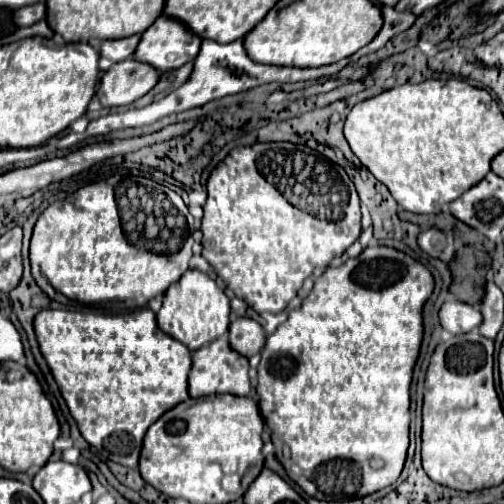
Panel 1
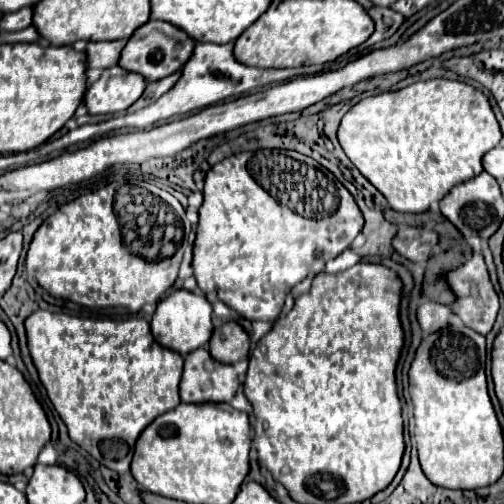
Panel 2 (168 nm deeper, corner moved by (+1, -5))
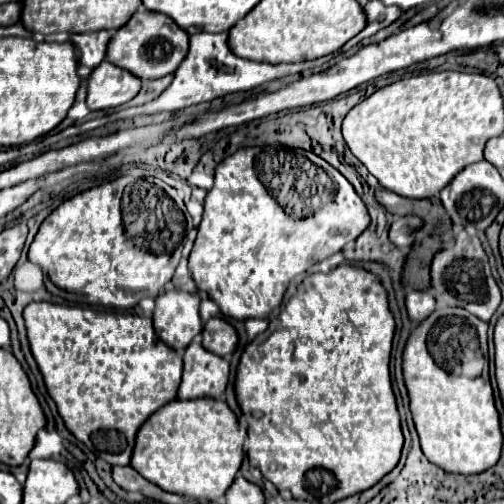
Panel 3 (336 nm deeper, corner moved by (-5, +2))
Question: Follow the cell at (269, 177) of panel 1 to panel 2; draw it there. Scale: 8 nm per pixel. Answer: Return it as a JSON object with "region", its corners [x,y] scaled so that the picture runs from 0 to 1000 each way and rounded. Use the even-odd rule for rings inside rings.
{"region":[[[510,298],[510,302],[478,302],[466,306],[458,313],[446,313],[442,321],[427,325],[411,349],[407,349],[407,377],[403,377],[403,405],[395,413],[395,448],[391,448],[391,472],[387,472],[387,488],[383,488],[383,548],[395,563],[395,571],[403,579],[431,579],[431,591],[450,603],[454,611],[462,611],[474,627],[490,631],[490,635],[530,635],[542,639],[558,615],[562,615],[562,599],[565,587],[577,579],[577,571],[597,560],[601,552],[609,552],[621,540],[637,540],[649,524],[649,516],[673,508],[696,480],[700,472],[716,460],[720,452],[720,425],[708,413],[700,389],[692,385],[692,377],[685,369],[673,365],[673,357],[665,349],[657,349],[657,341],[649,333],[641,333],[629,317],[609,313],[601,306],[589,306],[581,298]]]}

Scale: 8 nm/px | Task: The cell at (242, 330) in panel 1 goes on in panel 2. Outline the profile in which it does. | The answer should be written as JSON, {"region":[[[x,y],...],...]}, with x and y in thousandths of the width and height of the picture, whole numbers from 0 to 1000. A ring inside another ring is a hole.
{"region":[[[446,639],[423,655],[415,675],[415,698],[438,722],[466,722],[494,706],[498,679],[490,659],[470,639]]]}

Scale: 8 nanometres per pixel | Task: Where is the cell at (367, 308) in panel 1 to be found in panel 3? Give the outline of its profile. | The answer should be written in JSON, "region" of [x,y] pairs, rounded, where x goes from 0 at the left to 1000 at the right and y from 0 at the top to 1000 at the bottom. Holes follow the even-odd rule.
{"region":[[[673,526],[653,542],[609,546],[565,617],[486,688],[466,776],[494,839],[490,903],[554,974],[569,970],[585,990],[665,998],[740,966],[784,931],[800,855],[772,740],[780,665],[784,633],[756,554],[720,530]]]}

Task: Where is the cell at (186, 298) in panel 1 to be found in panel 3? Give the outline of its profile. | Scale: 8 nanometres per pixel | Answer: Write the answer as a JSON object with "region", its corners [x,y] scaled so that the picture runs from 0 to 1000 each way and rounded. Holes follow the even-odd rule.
{"region":[[[323,577],[308,601],[312,605],[304,617],[304,649],[312,669],[327,677],[335,688],[343,688],[347,696],[363,700],[375,677],[403,657],[403,637],[395,625],[399,589],[391,581],[371,581],[371,577]]]}

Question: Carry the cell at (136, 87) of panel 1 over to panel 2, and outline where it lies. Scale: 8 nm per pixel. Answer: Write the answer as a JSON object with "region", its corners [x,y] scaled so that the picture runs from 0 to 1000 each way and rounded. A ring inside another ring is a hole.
{"region":[[[240,131],[208,135],[200,155],[177,167],[165,206],[177,226],[224,226],[252,218],[288,179],[288,159],[276,147],[252,143]]]}

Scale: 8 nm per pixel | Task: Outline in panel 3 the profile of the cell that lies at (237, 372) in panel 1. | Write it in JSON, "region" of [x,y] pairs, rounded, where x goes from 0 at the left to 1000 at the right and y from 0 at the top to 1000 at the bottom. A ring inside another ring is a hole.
{"region":[[[379,681],[363,704],[363,756],[355,792],[438,788],[454,760],[454,716],[411,696],[399,681]]]}

